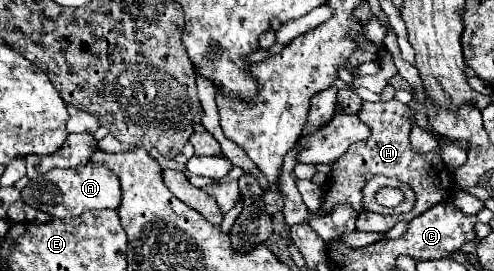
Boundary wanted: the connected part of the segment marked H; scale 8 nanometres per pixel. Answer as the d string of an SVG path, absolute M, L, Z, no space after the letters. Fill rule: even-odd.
M392 99L392 101L378 101L378 103L362 103L358 117L366 121L370 127L370 137L366 141L358 141L356 145L350 145L348 151L330 163L332 173L324 189L324 211L330 213L336 205L348 203L352 209L358 213L356 219L356 229L358 231L376 231L376 233L386 233L388 229L394 227L398 221L410 221L412 217L428 211L432 205L438 205L440 201L448 199L452 195L452 175L442 161L440 147L436 147L430 153L416 153L410 145L410 129L412 129L412 113L410 107ZM374 175L386 175L386 177L396 177L404 183L408 183L416 191L416 205L410 213L404 215L378 215L372 211L366 211L362 205L362 187L364 183L374 177Z

